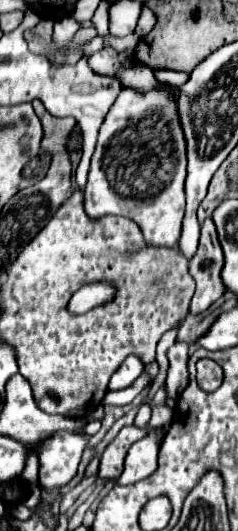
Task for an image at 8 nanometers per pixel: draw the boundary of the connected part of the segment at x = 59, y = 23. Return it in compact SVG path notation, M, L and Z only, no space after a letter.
M63 17L63 19L57 19L55 21L55 33L53 33L53 39L55 43L63 49L67 47L67 43L73 39L73 35L81 29L79 21L75 21L73 17Z

